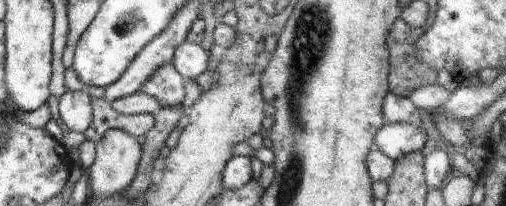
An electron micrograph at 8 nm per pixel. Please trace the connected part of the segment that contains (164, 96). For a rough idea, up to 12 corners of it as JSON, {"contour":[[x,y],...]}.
{"contour":[[161,67],[139,91],[161,108],[181,105],[185,78]]}

